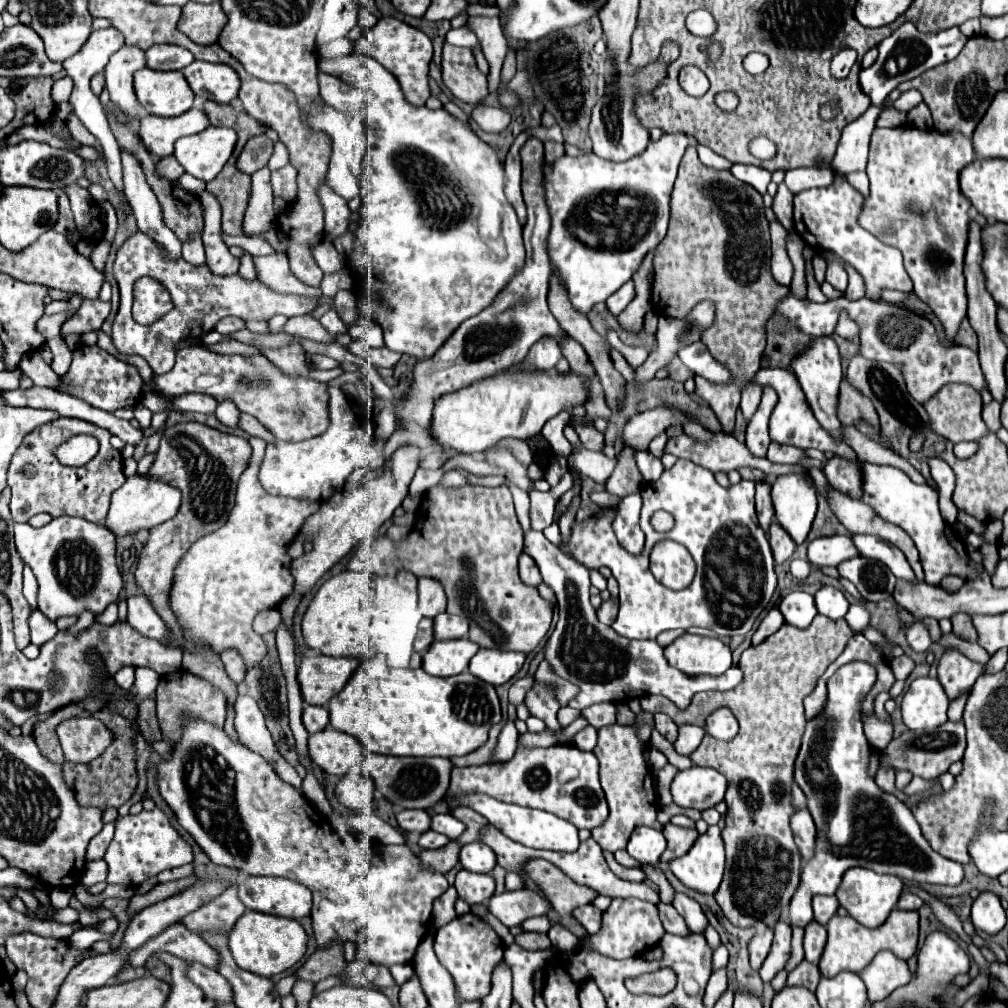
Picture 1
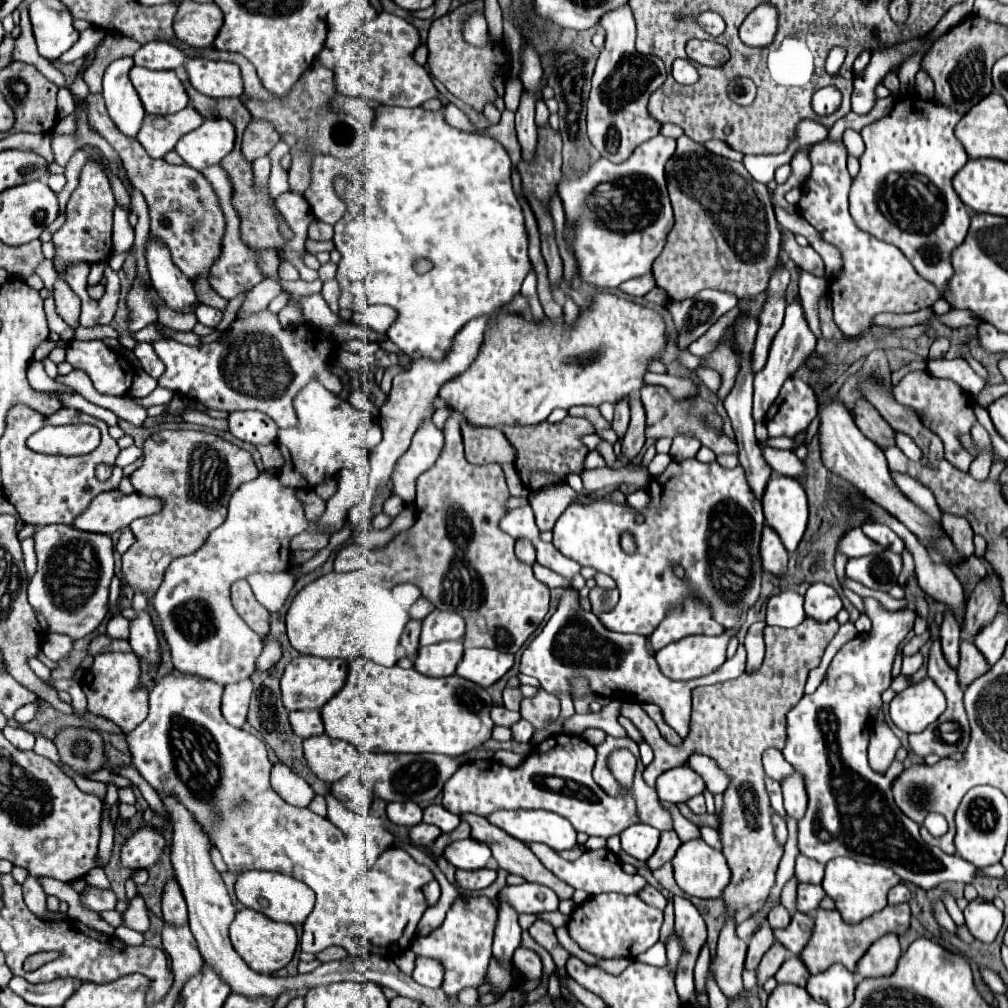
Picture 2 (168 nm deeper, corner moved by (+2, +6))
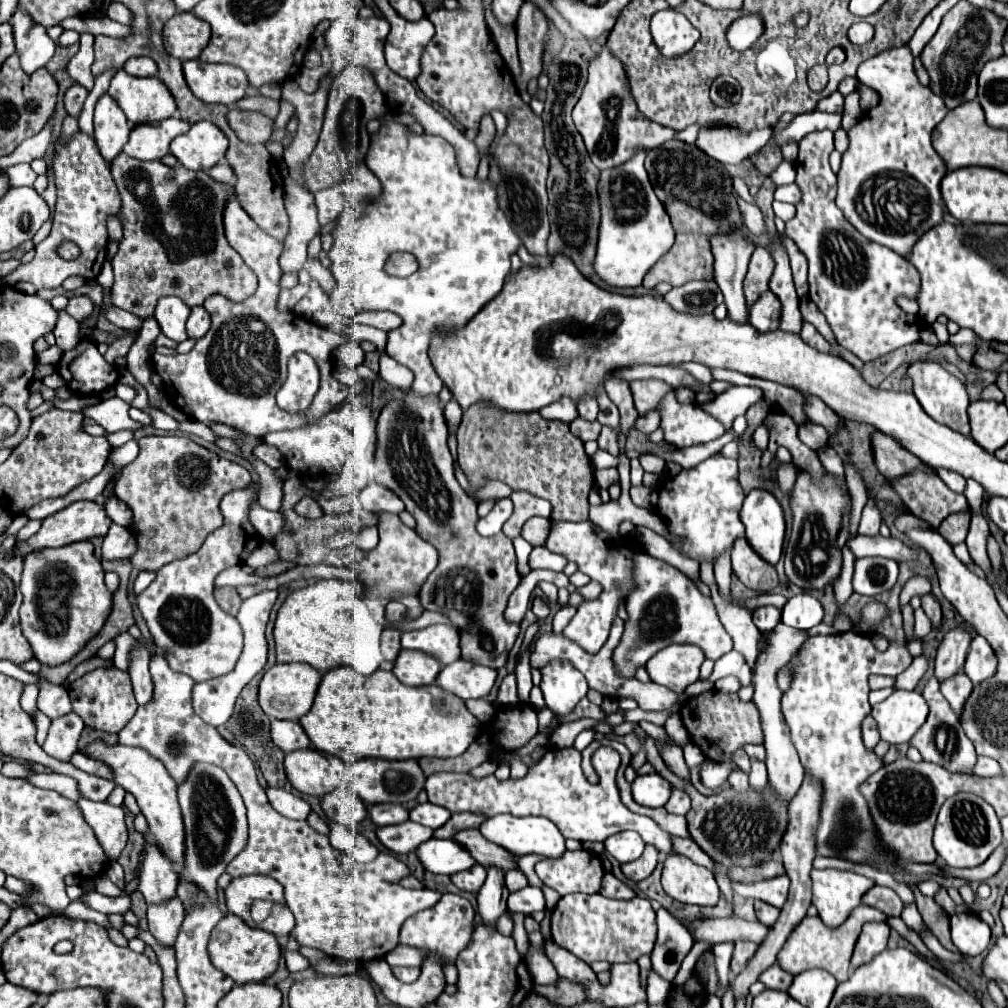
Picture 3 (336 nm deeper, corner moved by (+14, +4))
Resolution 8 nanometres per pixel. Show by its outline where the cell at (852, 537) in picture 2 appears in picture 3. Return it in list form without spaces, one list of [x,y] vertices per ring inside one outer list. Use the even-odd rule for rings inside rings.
[[[880,534],[876,536],[856,536],[850,542],[850,550],[854,552],[856,558],[864,556],[882,556],[882,558],[892,558],[896,562],[914,562],[918,558],[918,552],[910,546],[906,546],[900,538],[884,538]]]

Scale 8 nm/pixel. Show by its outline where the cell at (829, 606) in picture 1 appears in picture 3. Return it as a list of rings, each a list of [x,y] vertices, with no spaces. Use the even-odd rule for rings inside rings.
[[[808,592],[790,598],[782,610],[782,622],[786,626],[800,628],[800,630],[808,630],[808,628],[820,624],[822,616],[824,616],[824,610],[822,610],[820,602],[814,596],[810,596]]]

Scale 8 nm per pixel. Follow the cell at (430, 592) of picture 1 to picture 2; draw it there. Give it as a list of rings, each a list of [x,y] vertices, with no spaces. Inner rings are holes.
[[[418,598],[418,600],[412,604],[412,608],[410,608],[410,616],[416,618],[416,620],[424,620],[432,610],[434,610],[434,606],[430,604],[430,600]]]

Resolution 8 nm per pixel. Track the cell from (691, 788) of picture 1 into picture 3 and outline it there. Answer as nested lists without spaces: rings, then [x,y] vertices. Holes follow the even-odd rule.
[[[658,772],[636,776],[632,782],[632,798],[642,806],[664,806],[670,798],[670,782]]]

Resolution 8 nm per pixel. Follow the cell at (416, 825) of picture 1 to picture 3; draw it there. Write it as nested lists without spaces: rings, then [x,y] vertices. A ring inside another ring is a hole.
[[[372,804],[368,806],[368,814],[376,826],[402,824],[408,820],[408,810],[400,804]]]

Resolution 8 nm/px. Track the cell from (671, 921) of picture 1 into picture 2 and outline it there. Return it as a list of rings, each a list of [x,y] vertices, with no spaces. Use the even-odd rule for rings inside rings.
[[[646,886],[646,890],[642,890],[638,896],[640,896],[646,904],[650,904],[650,906],[654,906],[654,908],[658,908],[658,910],[664,910],[664,908],[666,908],[666,898],[664,898],[654,886]]]

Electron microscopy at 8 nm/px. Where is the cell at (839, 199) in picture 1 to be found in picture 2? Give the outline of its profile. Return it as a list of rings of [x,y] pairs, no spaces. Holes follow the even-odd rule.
[[[820,142],[810,154],[812,174],[802,184],[802,198],[798,212],[822,234],[822,238],[834,244],[844,258],[844,270],[838,280],[829,285],[833,318],[836,326],[846,336],[858,336],[870,328],[870,320],[880,312],[918,312],[932,306],[941,298],[938,290],[916,274],[906,256],[892,244],[886,244],[872,234],[860,230],[848,212],[848,192],[852,188],[852,176],[846,170],[846,148],[834,142]]]

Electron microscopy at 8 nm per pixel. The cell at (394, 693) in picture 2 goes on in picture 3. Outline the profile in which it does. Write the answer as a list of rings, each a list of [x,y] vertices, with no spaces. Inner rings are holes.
[[[332,668],[330,672],[324,672],[312,710],[300,718],[300,726],[308,734],[314,750],[334,754],[346,764],[364,758],[418,760],[422,756],[460,756],[476,740],[480,730],[480,722],[468,712],[466,704],[458,700],[458,696],[438,688],[436,684],[412,688],[404,686],[398,678],[392,676],[392,672],[376,670],[370,676],[358,676],[358,672],[354,672],[352,668]]]

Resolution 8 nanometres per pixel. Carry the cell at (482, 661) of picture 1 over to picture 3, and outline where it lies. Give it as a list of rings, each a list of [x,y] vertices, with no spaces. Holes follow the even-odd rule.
[[[460,658],[458,662],[442,668],[442,672],[436,678],[436,686],[462,700],[468,700],[468,698],[488,696],[488,692],[494,686],[494,680],[496,680],[496,670],[470,664]]]

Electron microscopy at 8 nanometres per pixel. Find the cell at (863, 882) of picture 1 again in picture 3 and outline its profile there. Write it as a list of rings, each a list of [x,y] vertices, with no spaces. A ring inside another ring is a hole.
[[[834,868],[812,870],[812,904],[826,926],[840,926],[862,904],[862,896],[874,886],[866,876]]]

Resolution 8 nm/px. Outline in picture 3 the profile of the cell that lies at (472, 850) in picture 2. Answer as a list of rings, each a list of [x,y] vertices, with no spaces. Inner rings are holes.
[[[430,838],[416,848],[416,856],[422,862],[424,870],[432,874],[456,874],[460,870],[468,870],[476,864],[476,860],[466,852],[466,848],[458,848],[454,840]]]

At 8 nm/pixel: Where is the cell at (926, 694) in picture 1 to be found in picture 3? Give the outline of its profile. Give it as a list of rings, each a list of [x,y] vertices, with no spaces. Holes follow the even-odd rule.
[[[894,690],[890,698],[872,706],[870,712],[878,724],[880,738],[888,744],[908,744],[926,722],[928,708],[920,692]]]

